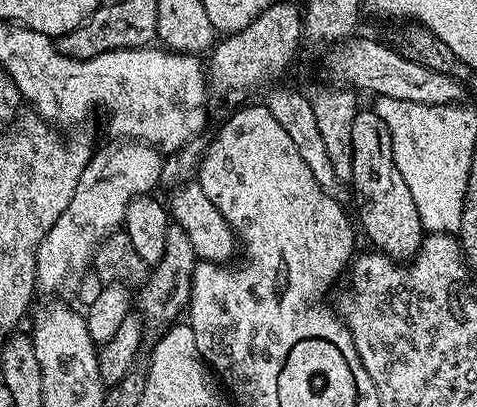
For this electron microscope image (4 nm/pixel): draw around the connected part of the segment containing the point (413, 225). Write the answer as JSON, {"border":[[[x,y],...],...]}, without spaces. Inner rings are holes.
{"border":[[[358,110],[355,114],[355,120],[352,122],[352,176],[349,180],[349,183],[354,186],[354,204],[358,207],[358,220],[357,223],[360,225],[362,223],[362,228],[366,231],[366,236],[371,240],[373,247],[379,252],[383,252],[385,256],[390,256],[394,260],[399,262],[409,261],[418,253],[418,247],[423,242],[424,239],[424,229],[422,227],[422,219],[420,214],[416,210],[416,202],[412,198],[412,193],[408,190],[408,182],[404,182],[404,174],[400,174],[400,170],[396,166],[396,158],[392,154],[392,134],[388,130],[388,126],[384,122],[384,118],[380,118],[380,114],[373,110]]]}

